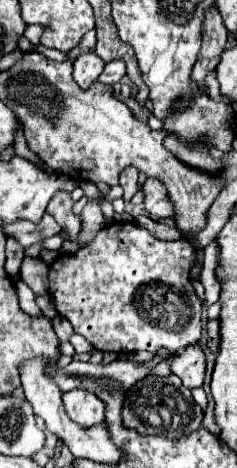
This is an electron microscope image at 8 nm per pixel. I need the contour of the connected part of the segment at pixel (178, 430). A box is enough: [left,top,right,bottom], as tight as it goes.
[121,374,203,438]

